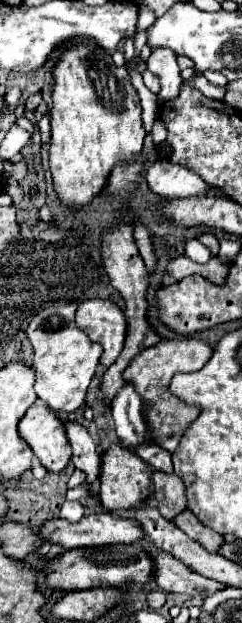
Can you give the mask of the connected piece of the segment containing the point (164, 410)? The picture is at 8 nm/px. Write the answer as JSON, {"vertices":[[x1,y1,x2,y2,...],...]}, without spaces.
{"vertices":[[184,338,184,340,160,340,156,346,150,346,146,350,142,350,132,364,126,368,124,380,126,382,134,382,138,394,150,404,150,414,148,414,148,426,150,430,154,430,154,438,158,442,158,446,162,446,168,452,174,452,184,430,198,418,200,408,198,406,188,406,186,402,182,402,180,398,176,398,170,392,170,380,174,374,178,372,186,372,186,370,200,370,208,358,212,356,212,346,202,342,202,340,194,340,194,338]]}

